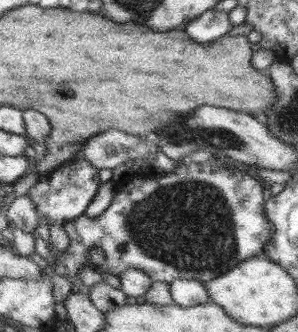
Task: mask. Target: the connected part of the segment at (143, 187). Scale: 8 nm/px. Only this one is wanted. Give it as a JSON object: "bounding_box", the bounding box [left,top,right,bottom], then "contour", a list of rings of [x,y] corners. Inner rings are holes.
{"bounding_box":[55,156,274,284],"contour":[[[184,156],[177,159],[176,166],[163,175],[156,175],[150,169],[141,173],[129,173],[124,175],[116,182],[117,196],[114,198],[113,204],[101,216],[90,217],[82,215],[73,220],[64,220],[62,223],[64,229],[70,237],[70,246],[58,258],[56,262],[55,272],[60,277],[78,277],[80,269],[88,267],[90,264],[90,257],[88,252],[92,246],[100,246],[106,251],[106,263],[98,266],[98,273],[110,273],[110,275],[120,276],[120,273],[128,271],[128,269],[137,269],[150,275],[153,281],[161,281],[169,284],[172,280],[194,280],[197,282],[206,282],[213,280],[214,277],[222,275],[228,269],[234,267],[237,263],[248,258],[263,257],[262,245],[266,245],[266,241],[270,239],[270,233],[274,233],[274,224],[270,224],[270,220],[266,220],[266,212],[264,212],[264,183],[261,179],[254,179],[246,170],[239,171],[233,166],[224,166],[221,157],[215,157],[214,160],[206,160],[205,162],[195,163],[191,162],[190,158]]]}

